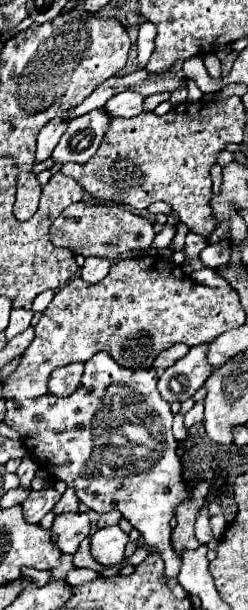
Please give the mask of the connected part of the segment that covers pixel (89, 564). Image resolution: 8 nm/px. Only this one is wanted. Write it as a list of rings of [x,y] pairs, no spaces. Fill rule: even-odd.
[[[88,538],[84,539],[77,552],[73,555],[73,563],[76,567],[90,568],[98,573],[101,573],[108,566],[103,566],[96,562],[90,553],[90,540]]]

